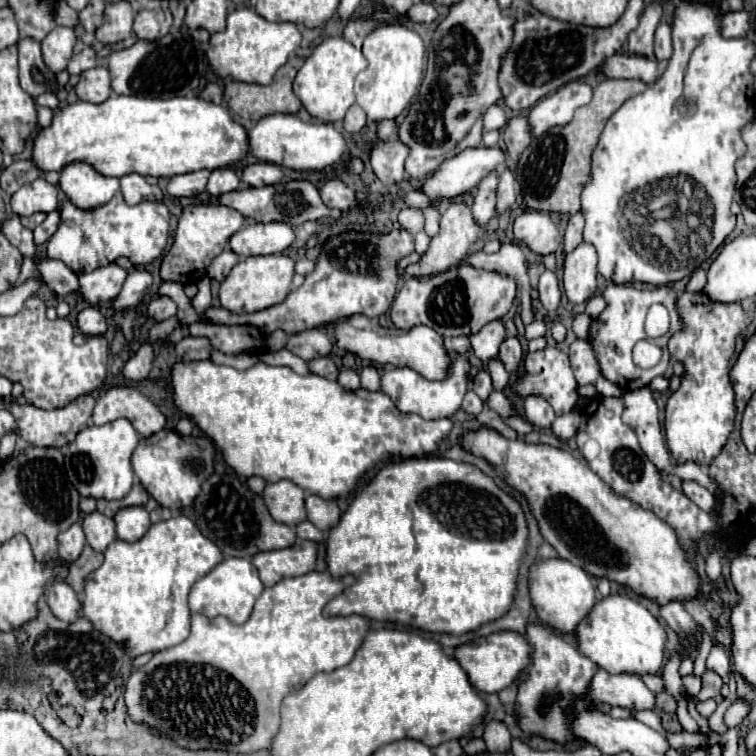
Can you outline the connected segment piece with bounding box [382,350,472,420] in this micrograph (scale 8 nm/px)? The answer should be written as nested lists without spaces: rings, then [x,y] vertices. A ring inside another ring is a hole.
[[[448,350],[448,356],[450,356],[450,366],[448,366],[448,376],[444,380],[426,380],[412,368],[392,368],[382,376],[382,392],[394,400],[400,412],[416,412],[418,416],[424,416],[424,420],[450,418],[460,408],[462,398],[468,390],[472,366],[462,354],[454,350]]]

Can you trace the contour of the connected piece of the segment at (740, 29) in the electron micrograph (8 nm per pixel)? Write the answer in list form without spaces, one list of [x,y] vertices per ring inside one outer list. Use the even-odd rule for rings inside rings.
[[[744,10],[724,14],[724,20],[720,22],[720,32],[724,32],[724,36],[728,38],[744,36],[746,30],[748,30],[748,14]]]

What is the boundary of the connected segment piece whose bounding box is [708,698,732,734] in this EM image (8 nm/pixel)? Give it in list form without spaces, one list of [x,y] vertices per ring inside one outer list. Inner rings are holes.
[[[726,698],[722,704],[718,704],[718,708],[714,710],[714,714],[708,718],[708,722],[710,722],[710,728],[714,730],[714,732],[718,732],[718,734],[724,734],[726,732],[726,726],[724,726],[724,720],[722,720],[722,716],[724,716],[724,712],[728,710],[728,706],[730,706],[732,702]]]

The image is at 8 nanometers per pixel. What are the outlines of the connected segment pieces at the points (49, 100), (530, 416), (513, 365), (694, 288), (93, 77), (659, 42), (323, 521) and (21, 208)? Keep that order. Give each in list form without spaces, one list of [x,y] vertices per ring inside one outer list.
[[[46,92],[35,99],[37,106],[44,106],[52,108],[53,110],[58,109],[59,100],[53,92]]]
[[[528,396],[524,400],[524,416],[536,428],[550,428],[552,418],[554,418],[554,410],[544,398]]]
[[[508,336],[504,340],[504,344],[500,344],[500,352],[498,352],[498,360],[502,360],[502,364],[506,366],[506,370],[510,374],[516,374],[520,364],[522,364],[522,348],[516,336]]]
[[[698,268],[698,270],[692,272],[692,276],[686,284],[686,290],[688,292],[700,292],[704,288],[704,284],[706,284],[706,272],[702,268]]]
[[[96,66],[90,68],[88,72],[82,72],[76,84],[76,94],[84,102],[92,102],[92,104],[104,102],[112,94],[108,70],[104,66]]]
[[[660,24],[654,36],[654,52],[658,60],[668,60],[672,56],[672,26]]]
[[[314,494],[306,496],[306,512],[308,512],[308,520],[322,532],[334,528],[340,520],[338,504],[334,500],[324,500]]]
[[[42,176],[26,186],[22,186],[10,198],[10,208],[18,216],[32,216],[36,212],[52,212],[58,208],[58,190],[48,184]]]

